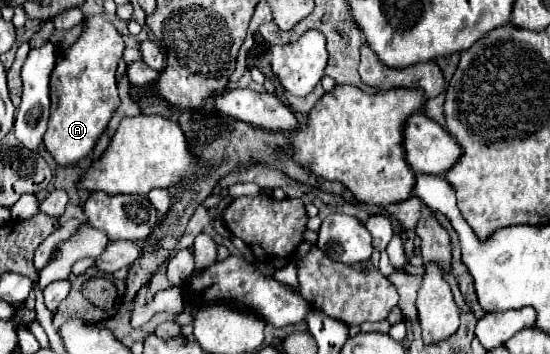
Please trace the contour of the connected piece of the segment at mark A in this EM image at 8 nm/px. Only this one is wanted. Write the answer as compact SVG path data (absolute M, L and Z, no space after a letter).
M92 17L84 23L86 29L80 39L58 55L50 79L52 115L44 135L44 145L60 167L72 167L88 157L120 105L116 91L116 67L122 59L124 41L104 17Z

